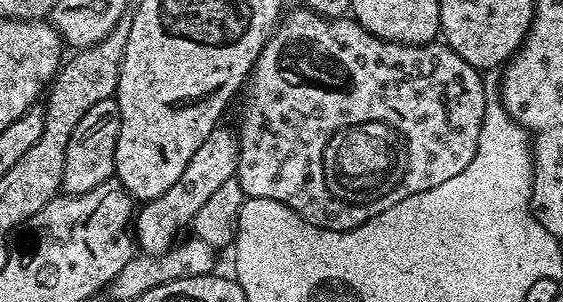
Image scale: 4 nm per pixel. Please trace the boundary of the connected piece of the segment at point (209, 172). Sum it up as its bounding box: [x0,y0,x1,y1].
[134,127,240,254]

